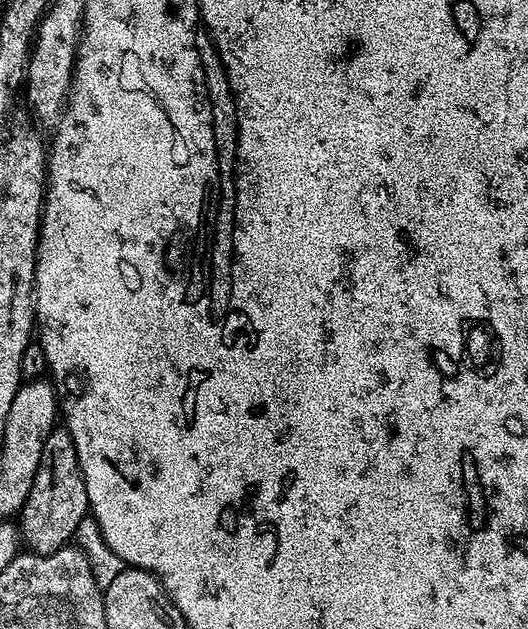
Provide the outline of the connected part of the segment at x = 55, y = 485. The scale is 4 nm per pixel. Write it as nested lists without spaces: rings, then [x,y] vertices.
[[[64,425],[54,426],[52,433],[43,441],[43,457],[39,461],[39,469],[35,473],[35,481],[31,485],[31,493],[27,493],[27,501],[19,512],[19,530],[21,542],[34,555],[50,555],[66,546],[76,536],[79,523],[90,514],[87,485],[79,465],[79,457],[75,453],[75,441]]]

